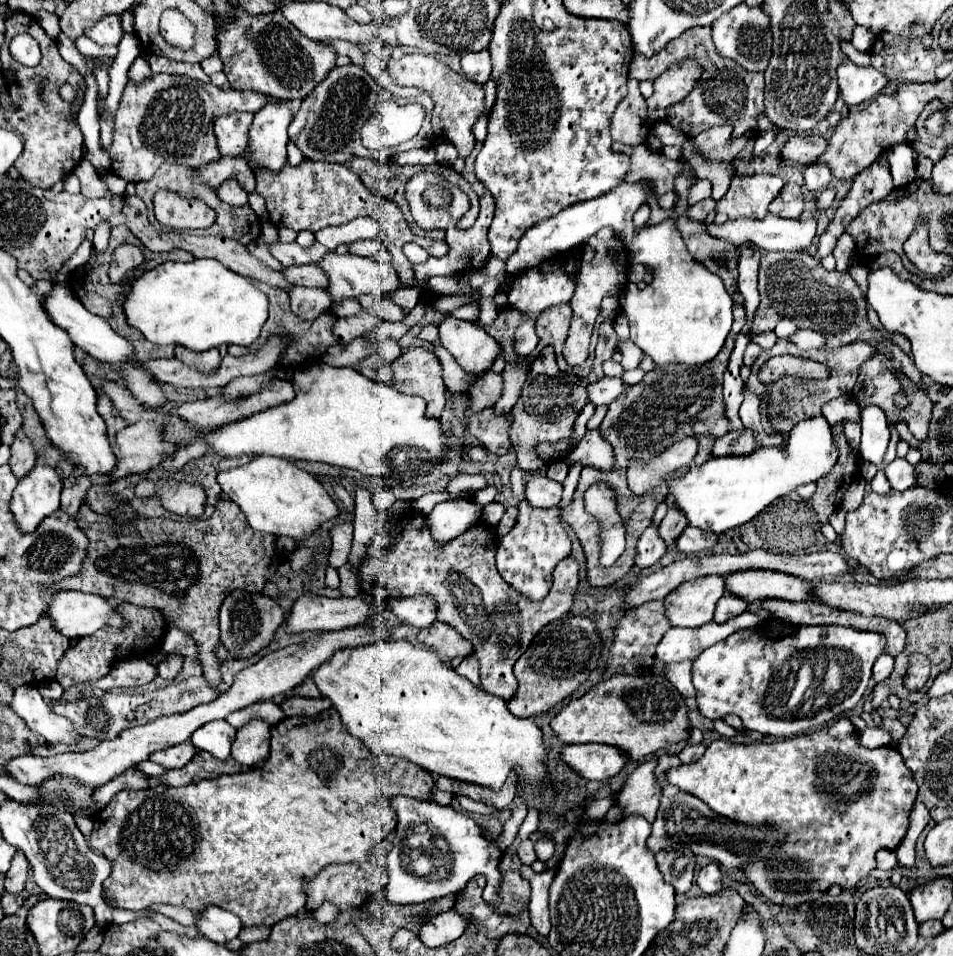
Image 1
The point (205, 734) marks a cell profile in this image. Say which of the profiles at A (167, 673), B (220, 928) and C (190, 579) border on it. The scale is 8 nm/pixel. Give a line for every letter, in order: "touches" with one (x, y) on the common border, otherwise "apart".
A: apart
B: apart
C: apart

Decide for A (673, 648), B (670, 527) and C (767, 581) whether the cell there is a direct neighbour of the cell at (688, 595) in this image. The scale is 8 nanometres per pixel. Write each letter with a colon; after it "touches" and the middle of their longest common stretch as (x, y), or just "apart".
A: touches (691, 627)
B: apart
C: touches (723, 586)

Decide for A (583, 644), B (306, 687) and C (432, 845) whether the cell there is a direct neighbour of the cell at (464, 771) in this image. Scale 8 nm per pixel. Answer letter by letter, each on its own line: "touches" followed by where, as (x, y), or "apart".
A: touches (514, 715)
B: touches (315, 685)
C: apart

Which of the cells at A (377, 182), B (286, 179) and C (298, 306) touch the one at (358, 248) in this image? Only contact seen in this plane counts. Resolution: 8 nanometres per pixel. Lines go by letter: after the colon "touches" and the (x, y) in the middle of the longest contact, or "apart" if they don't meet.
A: apart
B: touches (385, 249)
C: apart

